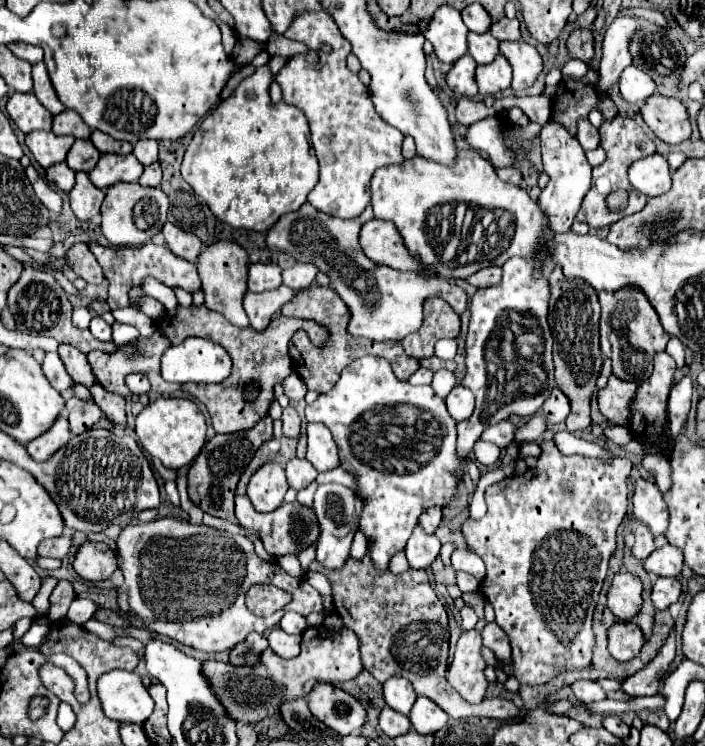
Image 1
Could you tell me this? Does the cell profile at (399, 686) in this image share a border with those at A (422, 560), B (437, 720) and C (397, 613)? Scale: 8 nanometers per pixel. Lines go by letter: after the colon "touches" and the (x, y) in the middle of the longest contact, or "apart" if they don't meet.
A: apart
B: touches (412, 705)
C: touches (405, 679)

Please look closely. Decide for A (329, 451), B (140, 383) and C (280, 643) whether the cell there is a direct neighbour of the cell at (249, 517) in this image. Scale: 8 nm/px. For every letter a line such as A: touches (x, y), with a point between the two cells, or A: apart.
A: apart
B: apart
C: apart

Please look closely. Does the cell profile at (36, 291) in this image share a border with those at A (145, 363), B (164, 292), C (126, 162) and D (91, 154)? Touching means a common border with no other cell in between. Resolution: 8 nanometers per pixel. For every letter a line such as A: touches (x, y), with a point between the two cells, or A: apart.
A: touches (102, 350)
B: apart
C: apart
D: apart

